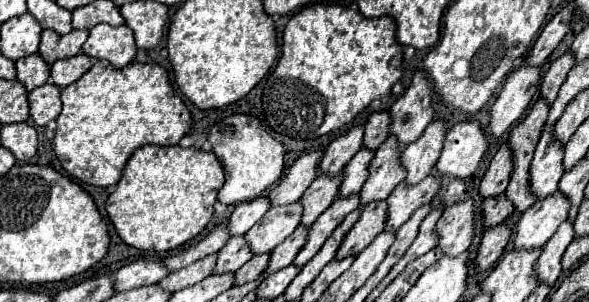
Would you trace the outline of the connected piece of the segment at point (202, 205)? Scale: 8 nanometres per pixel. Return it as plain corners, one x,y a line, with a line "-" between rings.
144,145
128,159
116,191
106,201
106,211
124,243
144,251
170,251
208,225
222,177
222,163
212,151

